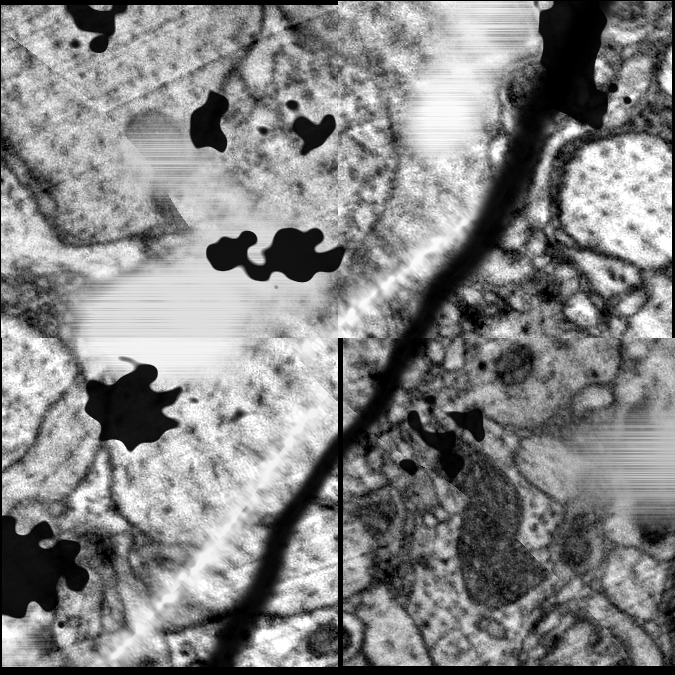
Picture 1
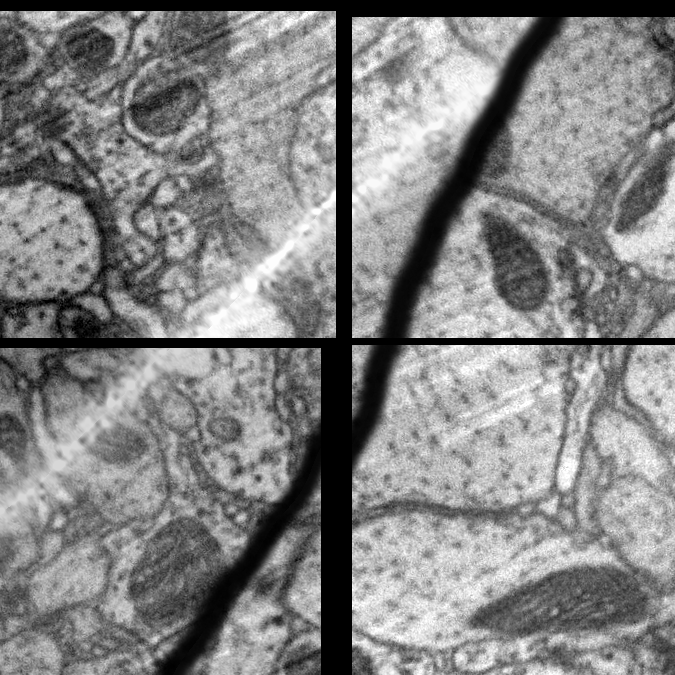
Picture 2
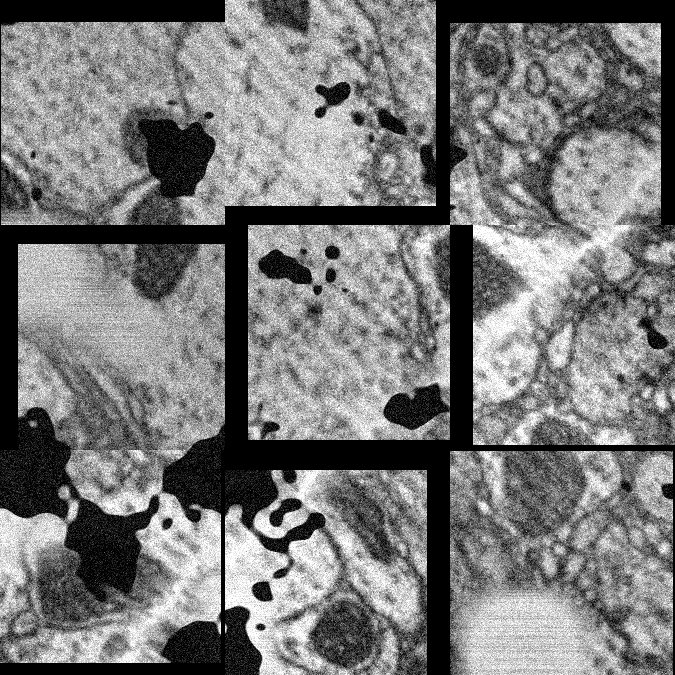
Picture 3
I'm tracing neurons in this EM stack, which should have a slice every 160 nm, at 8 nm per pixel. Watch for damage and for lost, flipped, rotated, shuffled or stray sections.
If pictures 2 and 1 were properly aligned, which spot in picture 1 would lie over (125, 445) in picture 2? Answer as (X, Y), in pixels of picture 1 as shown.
(514, 366)

